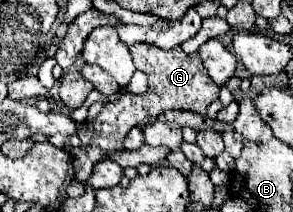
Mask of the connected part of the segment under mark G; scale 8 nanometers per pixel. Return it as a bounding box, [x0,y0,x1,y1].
[71,45,220,183]

